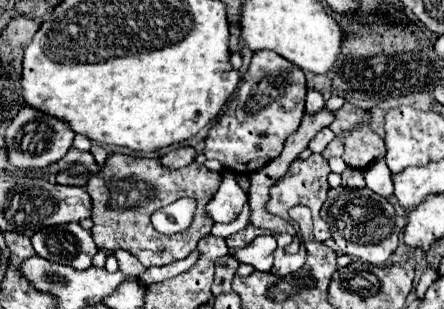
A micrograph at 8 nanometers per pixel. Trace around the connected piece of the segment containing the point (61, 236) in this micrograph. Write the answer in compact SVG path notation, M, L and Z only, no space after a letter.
M78 222L42 228L32 236L32 246L38 256L78 270L90 268L92 258L98 252L92 234Z

